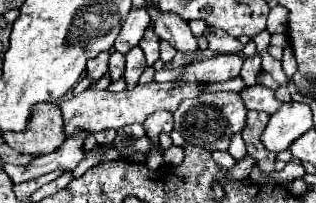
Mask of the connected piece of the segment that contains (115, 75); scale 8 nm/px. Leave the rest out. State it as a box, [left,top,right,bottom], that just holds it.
[110,51,124,81]

